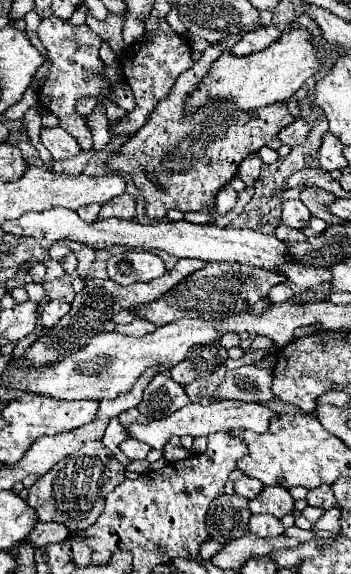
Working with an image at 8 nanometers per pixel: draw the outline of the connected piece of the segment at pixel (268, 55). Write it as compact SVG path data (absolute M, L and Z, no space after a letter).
M295 24L269 48L253 52L251 56L223 54L213 64L201 88L195 90L193 96L187 100L187 108L197 110L199 104L205 102L205 98L229 98L229 100L235 100L235 104L239 104L239 108L243 110L283 102L283 100L289 100L305 84L307 78L317 74L321 66L323 64L317 54L317 46L313 42L311 32Z

